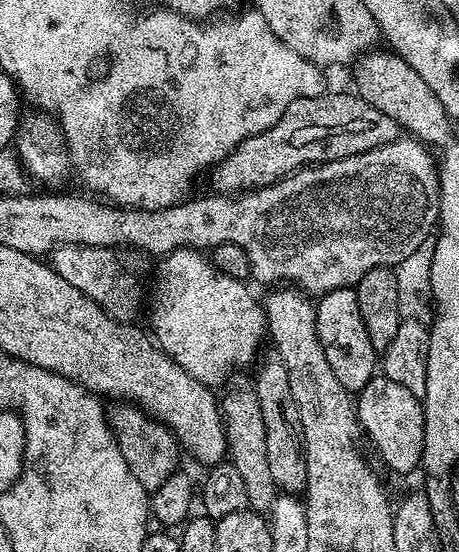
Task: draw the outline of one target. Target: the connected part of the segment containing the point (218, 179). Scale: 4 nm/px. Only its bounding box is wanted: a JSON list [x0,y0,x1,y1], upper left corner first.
[207,91,371,194]

